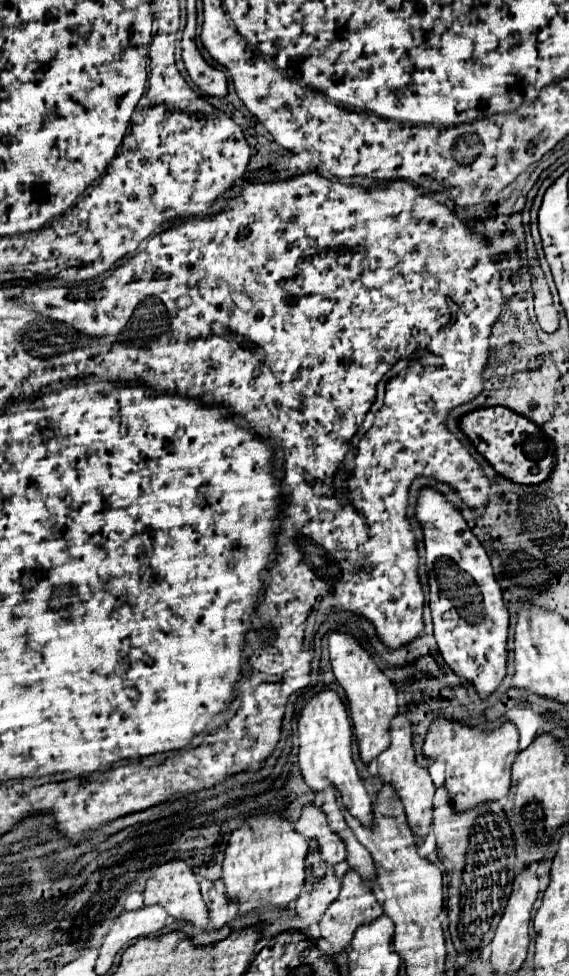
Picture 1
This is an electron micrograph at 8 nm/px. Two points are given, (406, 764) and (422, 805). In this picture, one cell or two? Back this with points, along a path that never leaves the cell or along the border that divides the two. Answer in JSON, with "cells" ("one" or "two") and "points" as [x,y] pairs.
{"cells":"one","points":[[414,784]]}

